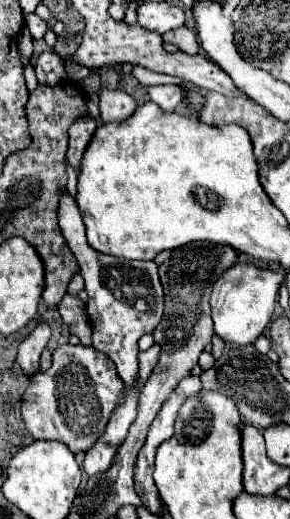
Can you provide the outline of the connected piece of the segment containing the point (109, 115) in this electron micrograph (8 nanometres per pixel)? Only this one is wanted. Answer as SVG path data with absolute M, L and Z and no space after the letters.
M102 91L100 93L100 115L104 123L126 121L136 111L136 101L124 91Z

